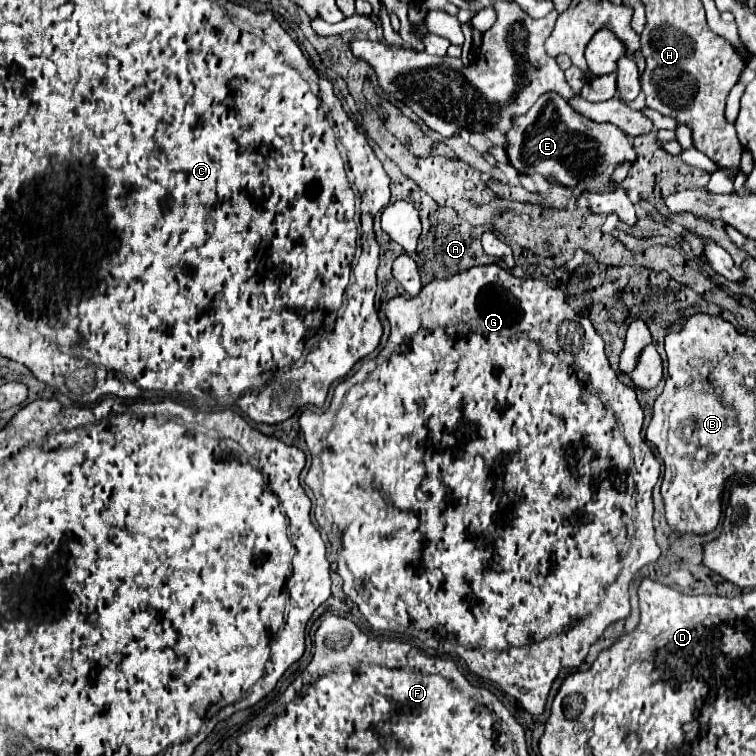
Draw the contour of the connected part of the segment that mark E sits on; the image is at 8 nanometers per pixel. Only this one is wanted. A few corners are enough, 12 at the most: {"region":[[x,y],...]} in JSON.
{"region":[[546,92],[506,132],[510,164],[576,186],[636,160],[620,128]]}

